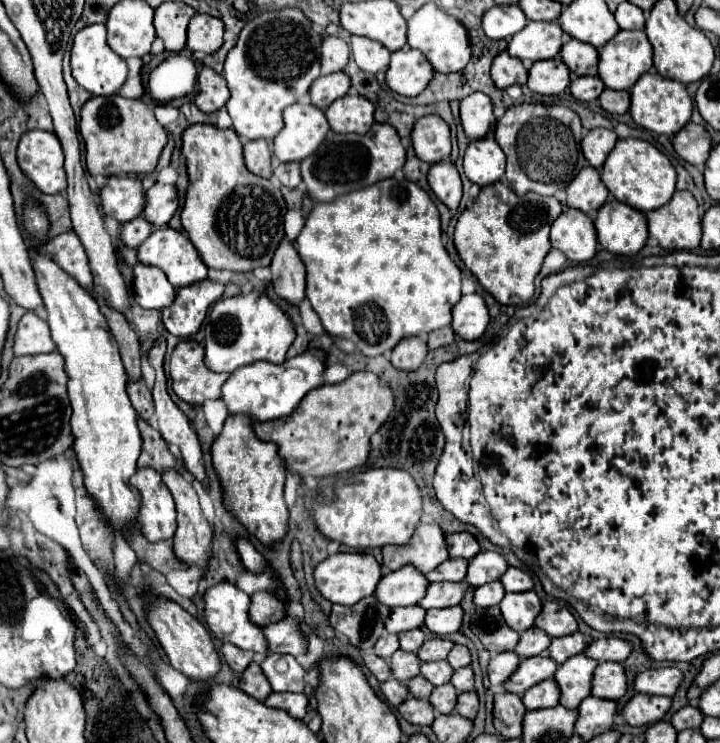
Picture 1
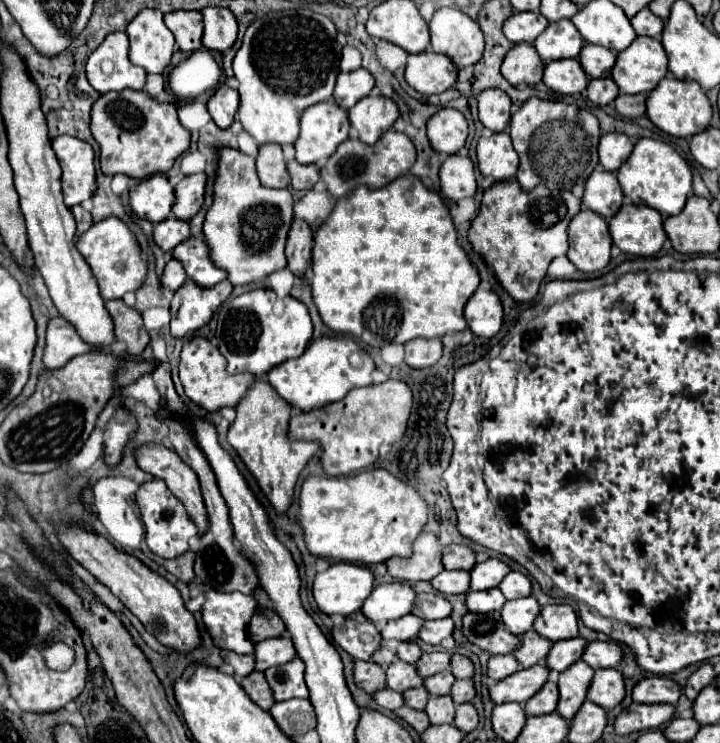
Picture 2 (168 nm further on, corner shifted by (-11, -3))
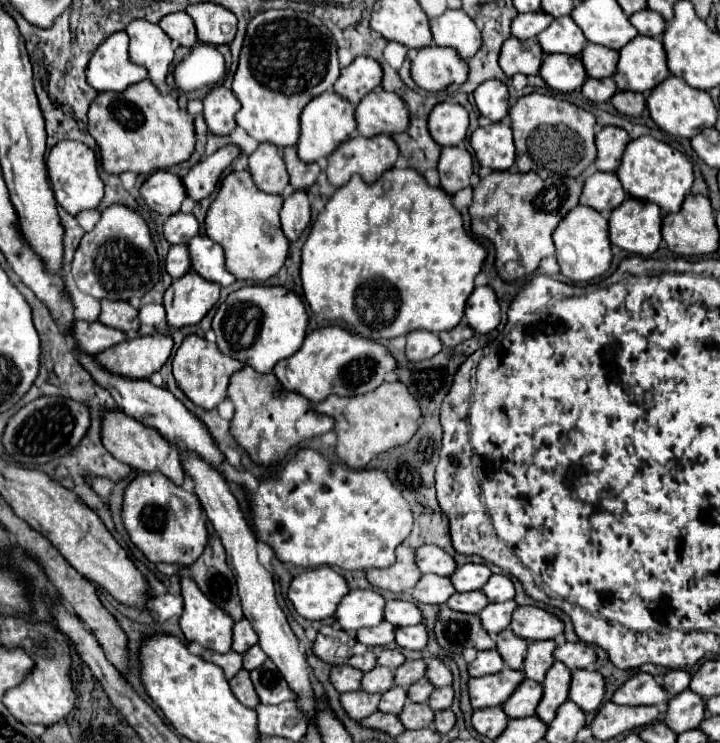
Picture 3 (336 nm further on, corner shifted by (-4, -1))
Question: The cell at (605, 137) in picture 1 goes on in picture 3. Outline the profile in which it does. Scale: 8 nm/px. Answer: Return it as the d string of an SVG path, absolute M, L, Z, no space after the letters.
M605 126L597 132L597 158L595 166L603 172L617 172L625 146L629 144L629 134L617 126Z

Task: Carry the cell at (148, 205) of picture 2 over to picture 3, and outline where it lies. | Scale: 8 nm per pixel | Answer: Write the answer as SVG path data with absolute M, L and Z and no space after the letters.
M157 170L141 186L141 196L149 204L149 208L159 212L163 218L169 218L171 214L179 212L183 200L187 198L187 192L179 176L167 170Z

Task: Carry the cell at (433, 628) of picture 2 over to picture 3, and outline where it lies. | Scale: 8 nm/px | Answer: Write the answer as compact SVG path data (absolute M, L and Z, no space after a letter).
M423 624L395 628L395 644L401 650L423 650L427 644L427 628Z

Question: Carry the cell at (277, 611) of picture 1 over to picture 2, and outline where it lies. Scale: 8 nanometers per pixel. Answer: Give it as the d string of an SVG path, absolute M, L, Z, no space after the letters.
M254 614L250 620L250 626L248 626L252 642L282 636L284 630L286 630L286 626L276 614Z

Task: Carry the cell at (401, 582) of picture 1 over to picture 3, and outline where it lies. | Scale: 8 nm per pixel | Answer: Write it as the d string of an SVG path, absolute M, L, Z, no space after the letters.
M351 590L341 598L335 620L341 630L353 634L359 628L377 626L383 620L385 600L375 590Z

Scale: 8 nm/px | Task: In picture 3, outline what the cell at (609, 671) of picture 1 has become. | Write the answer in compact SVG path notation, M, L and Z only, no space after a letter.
M573 670L569 684L569 700L583 712L597 710L605 696L603 676L595 670Z

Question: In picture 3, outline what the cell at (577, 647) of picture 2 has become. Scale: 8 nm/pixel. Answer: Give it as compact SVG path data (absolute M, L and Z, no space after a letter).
M553 640L531 642L529 648L527 648L527 654L525 654L525 662L523 662L525 676L541 684L543 678L545 678L545 672L553 664L553 650L555 650Z

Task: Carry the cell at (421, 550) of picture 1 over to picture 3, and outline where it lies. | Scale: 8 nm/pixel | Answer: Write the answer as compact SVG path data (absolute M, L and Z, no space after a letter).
M401 544L397 546L397 560L389 568L373 568L367 570L365 576L369 584L377 590L389 590L389 592L409 592L417 580L421 578L421 572L415 564L415 552L413 548Z

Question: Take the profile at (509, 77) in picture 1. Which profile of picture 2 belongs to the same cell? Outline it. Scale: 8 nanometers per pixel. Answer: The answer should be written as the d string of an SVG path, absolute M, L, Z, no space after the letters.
M516 44L502 62L502 74L508 82L512 82L512 86L518 86L522 82L534 86L542 82L542 70L544 62L532 44Z

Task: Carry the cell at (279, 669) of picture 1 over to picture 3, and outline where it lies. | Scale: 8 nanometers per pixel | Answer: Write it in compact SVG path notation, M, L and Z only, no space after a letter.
M265 660L261 668L255 668L251 672L251 680L261 704L281 704L285 700L295 700L295 694L289 690L285 678L277 672L271 660Z

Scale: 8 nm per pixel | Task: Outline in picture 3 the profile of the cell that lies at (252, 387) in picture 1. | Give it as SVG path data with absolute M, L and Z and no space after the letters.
M325 326L307 334L303 346L275 366L275 376L287 390L303 394L309 402L323 402L327 396L357 396L379 388L385 374L397 368L397 360L385 346L349 332L341 326Z

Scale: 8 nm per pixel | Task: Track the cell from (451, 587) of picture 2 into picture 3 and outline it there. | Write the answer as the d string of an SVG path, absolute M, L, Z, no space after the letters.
M425 574L419 578L419 582L413 588L413 600L421 604L445 604L449 596L455 592L453 584L445 576L437 574Z

